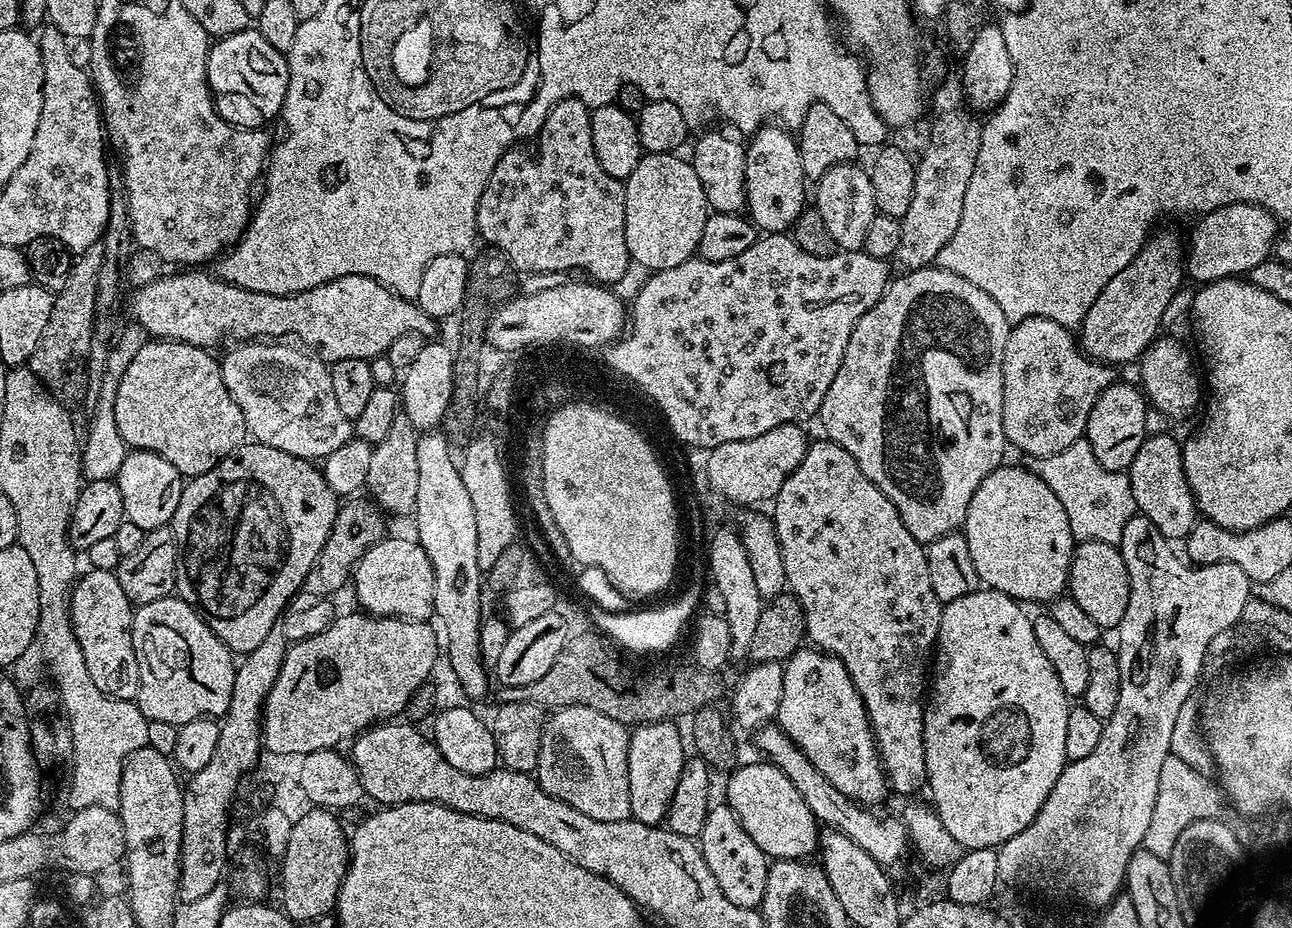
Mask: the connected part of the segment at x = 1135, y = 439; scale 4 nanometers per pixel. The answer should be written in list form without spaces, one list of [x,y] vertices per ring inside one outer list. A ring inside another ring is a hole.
[[[1135,383],[1132,384],[1112,384],[1100,395],[1098,402],[1094,402],[1090,410],[1086,439],[1094,450],[1094,458],[1098,458],[1101,466],[1111,472],[1122,472],[1132,465],[1134,454],[1138,454],[1138,446],[1142,446],[1149,431],[1150,405],[1143,391]]]

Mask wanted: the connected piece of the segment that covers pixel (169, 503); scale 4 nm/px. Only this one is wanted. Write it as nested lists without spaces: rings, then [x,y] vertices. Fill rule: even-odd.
[[[129,451],[114,479],[122,494],[125,517],[134,522],[134,526],[144,532],[153,532],[155,528],[171,525],[174,510],[178,510],[178,498],[182,494],[185,481],[179,470],[166,462],[166,458],[153,452]]]

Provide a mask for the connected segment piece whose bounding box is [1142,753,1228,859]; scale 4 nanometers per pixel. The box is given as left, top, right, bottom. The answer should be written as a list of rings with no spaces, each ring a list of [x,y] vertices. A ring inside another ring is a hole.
[[[1169,753],[1162,762],[1158,778],[1157,801],[1154,802],[1153,817],[1146,830],[1143,847],[1156,857],[1167,859],[1182,830],[1194,820],[1223,819],[1228,806],[1221,787],[1209,776],[1200,774],[1189,764]]]

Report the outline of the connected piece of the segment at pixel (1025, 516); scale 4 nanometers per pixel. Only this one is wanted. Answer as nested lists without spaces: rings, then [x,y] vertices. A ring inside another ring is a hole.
[[[1001,466],[986,474],[978,490],[974,490],[974,498],[970,498],[970,510],[966,510],[962,525],[966,546],[970,546],[970,558],[974,558],[974,570],[978,570],[981,585],[994,592],[1005,592],[1017,602],[1051,602],[1065,595],[1068,586],[1068,571],[1074,547],[1070,518],[1066,518],[1066,510],[1062,510],[1062,502],[1058,502],[1054,490],[1042,482],[1036,471],[1031,467],[1008,467]]]

